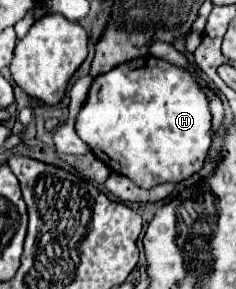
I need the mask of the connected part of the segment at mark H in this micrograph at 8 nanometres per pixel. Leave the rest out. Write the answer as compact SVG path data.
M141 57L95 77L89 97L77 115L75 131L111 171L129 177L141 189L153 189L161 183L179 183L203 167L211 145L211 119L209 99L187 71L163 59Z

